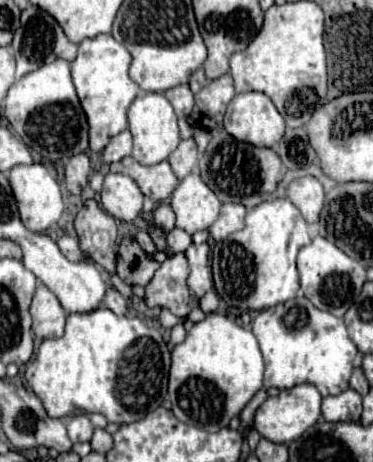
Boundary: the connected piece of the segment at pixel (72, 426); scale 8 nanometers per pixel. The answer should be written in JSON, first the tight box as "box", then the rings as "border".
{"box":[67,414,93,444],"border":[[[79,414],[75,418],[71,418],[67,422],[67,432],[69,432],[69,438],[73,444],[77,442],[89,442],[91,436],[93,436],[93,424],[89,422],[89,418],[85,414]]]}

